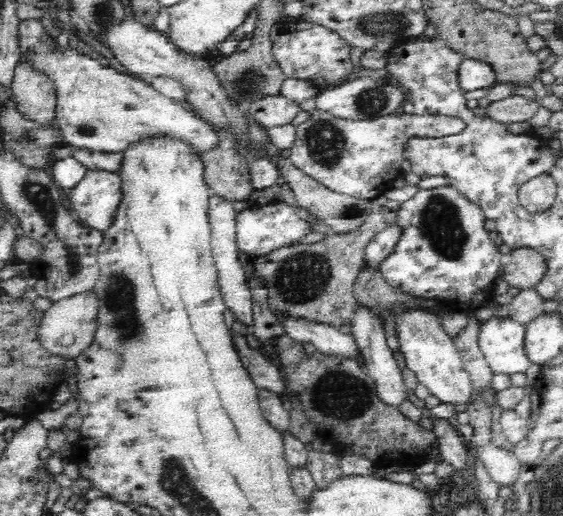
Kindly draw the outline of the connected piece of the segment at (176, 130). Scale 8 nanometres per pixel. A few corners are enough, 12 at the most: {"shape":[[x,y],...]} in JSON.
{"shape":[[17,23],[18,58],[54,86],[62,144],[123,152],[216,130],[114,63]]}

